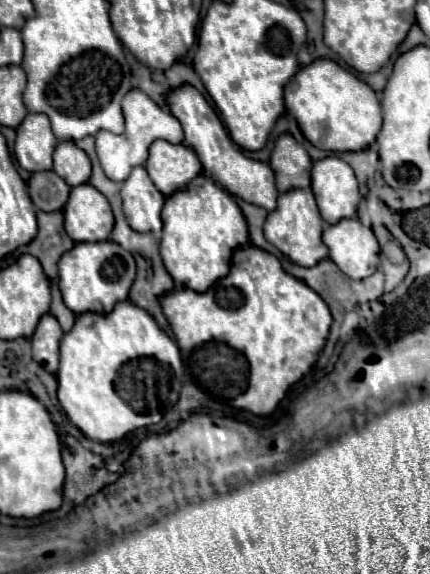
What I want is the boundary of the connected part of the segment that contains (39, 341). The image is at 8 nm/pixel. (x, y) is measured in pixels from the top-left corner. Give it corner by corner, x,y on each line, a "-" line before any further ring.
46,313
42,317
42,321
38,323
32,339
30,339
32,341
32,357
34,357
34,361
38,361
50,373
56,373
56,369
58,369
58,357
60,357
58,343
60,343
62,333
64,331
60,329
56,317

